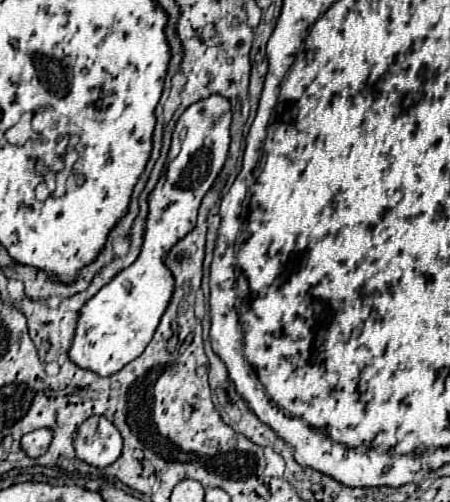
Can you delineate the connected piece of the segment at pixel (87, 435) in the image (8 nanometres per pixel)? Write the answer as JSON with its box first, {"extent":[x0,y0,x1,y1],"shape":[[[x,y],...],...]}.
{"extent":[74,417,122,467],"shape":[[[88,417],[74,439],[76,457],[94,467],[112,465],[122,453],[120,431],[106,417]]]}

